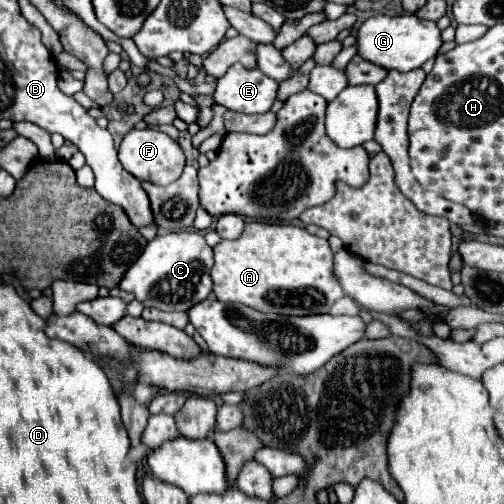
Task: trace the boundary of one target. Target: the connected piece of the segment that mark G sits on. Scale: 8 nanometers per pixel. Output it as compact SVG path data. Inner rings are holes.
M401 14L401 16L371 16L367 18L359 30L357 30L357 54L377 64L385 70L397 70L397 72L409 72L413 68L421 68L423 62L429 58L435 58L437 50L441 48L441 32L435 22L421 20L415 14Z

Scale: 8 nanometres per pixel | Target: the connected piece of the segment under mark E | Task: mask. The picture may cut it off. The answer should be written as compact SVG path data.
M235 64L217 80L213 100L233 112L261 114L269 112L275 102L277 86L279 84L259 68L247 70L241 64Z

